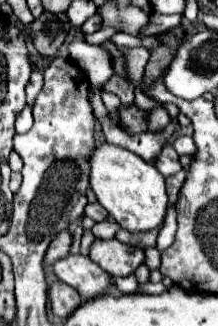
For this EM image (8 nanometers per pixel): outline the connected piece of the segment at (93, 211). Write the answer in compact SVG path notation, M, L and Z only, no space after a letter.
M94 203L94 205L86 205L84 215L86 215L86 217L90 217L90 219L94 219L94 221L106 221L108 211L106 211L100 203Z

